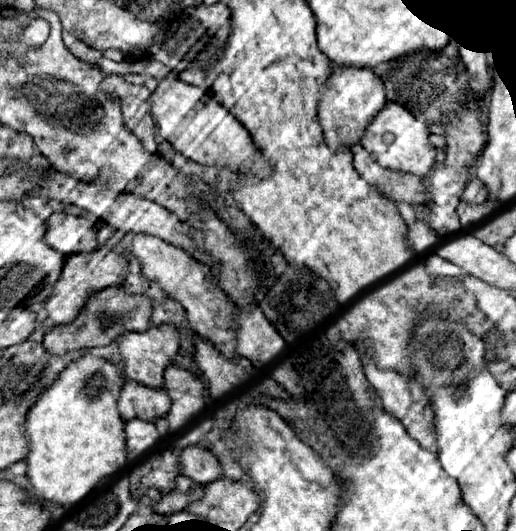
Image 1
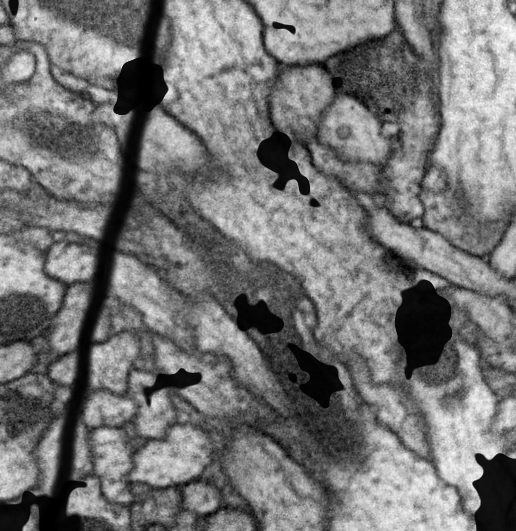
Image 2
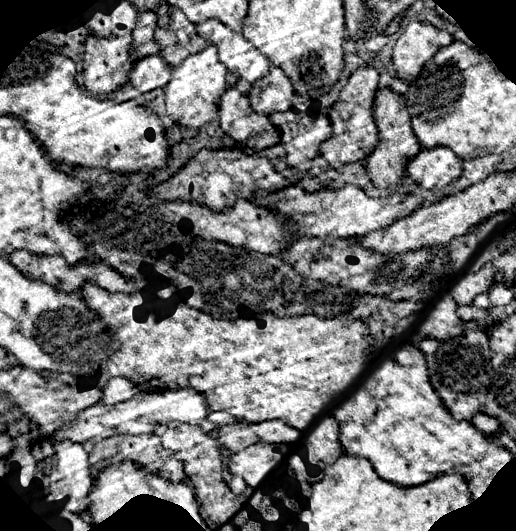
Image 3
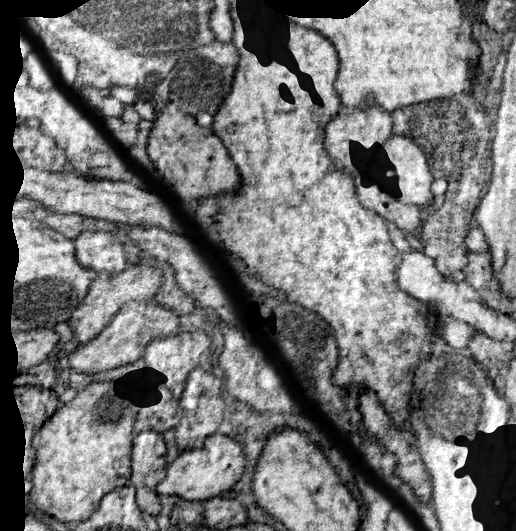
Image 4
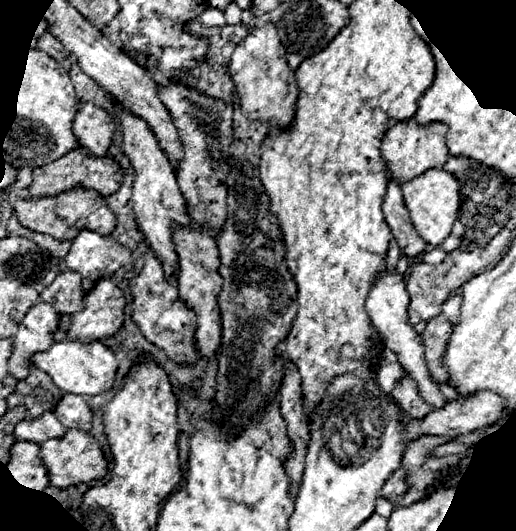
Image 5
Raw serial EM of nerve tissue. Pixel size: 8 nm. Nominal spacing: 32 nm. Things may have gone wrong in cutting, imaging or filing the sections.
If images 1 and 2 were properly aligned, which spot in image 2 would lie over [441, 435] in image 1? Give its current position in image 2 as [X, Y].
[437, 445]

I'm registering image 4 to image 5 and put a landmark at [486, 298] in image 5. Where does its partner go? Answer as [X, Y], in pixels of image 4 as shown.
[498, 216]

